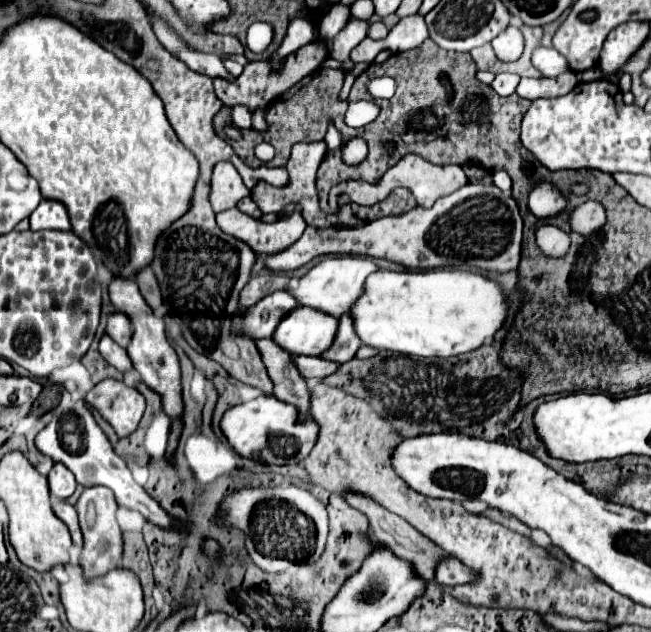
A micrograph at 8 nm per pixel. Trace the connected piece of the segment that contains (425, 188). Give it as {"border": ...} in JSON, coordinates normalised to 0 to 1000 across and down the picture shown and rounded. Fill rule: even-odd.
{"border":[[[633,242],[596,267],[596,283],[605,280],[630,280],[630,302],[648,328],[664,328],[673,312],[691,309],[719,290],[707,261],[667,261]]]}

